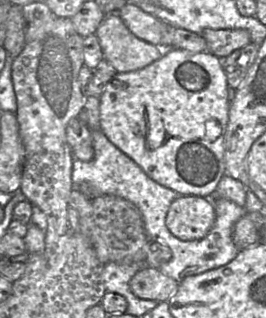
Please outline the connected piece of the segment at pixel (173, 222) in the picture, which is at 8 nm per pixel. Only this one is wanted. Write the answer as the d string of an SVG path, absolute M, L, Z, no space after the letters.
M180 195L170 205L165 224L182 241L204 238L215 222L211 198Z

